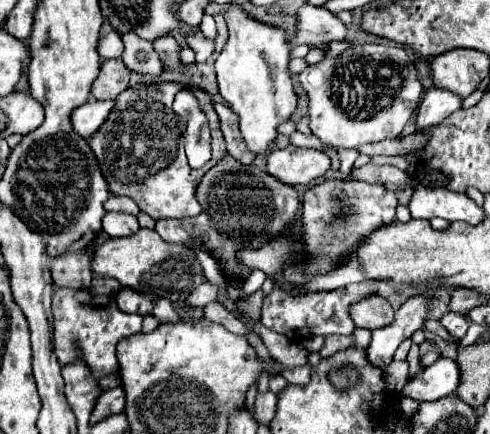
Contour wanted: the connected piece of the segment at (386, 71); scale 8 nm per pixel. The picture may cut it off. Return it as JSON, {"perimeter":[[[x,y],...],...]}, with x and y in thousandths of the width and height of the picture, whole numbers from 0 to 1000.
{"perimeter":[[[749,101],[704,115],[680,138],[655,138],[610,175],[614,203],[631,221],[631,295],[639,313],[647,313],[659,332],[680,341],[724,341],[733,332],[778,327],[790,318],[810,318],[843,258],[851,253],[855,221],[863,212],[859,189],[851,184],[851,161],[839,124],[818,106],[782,106],[782,101]]]}

